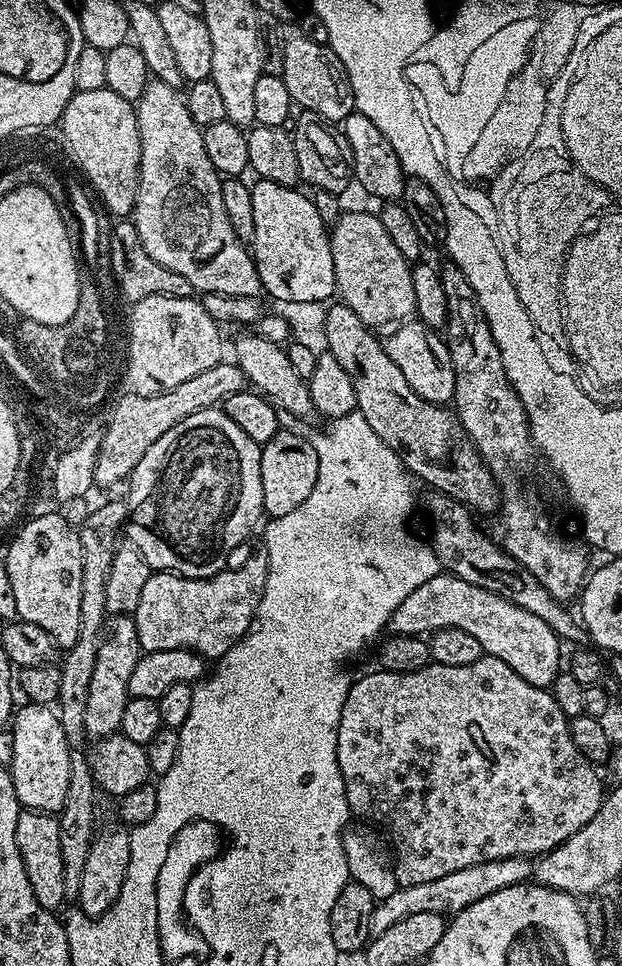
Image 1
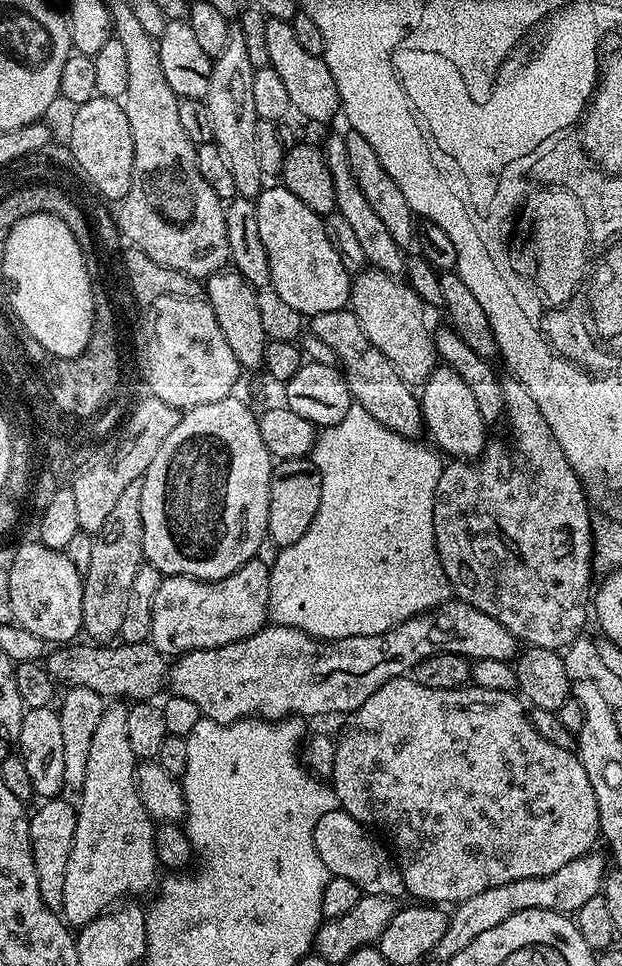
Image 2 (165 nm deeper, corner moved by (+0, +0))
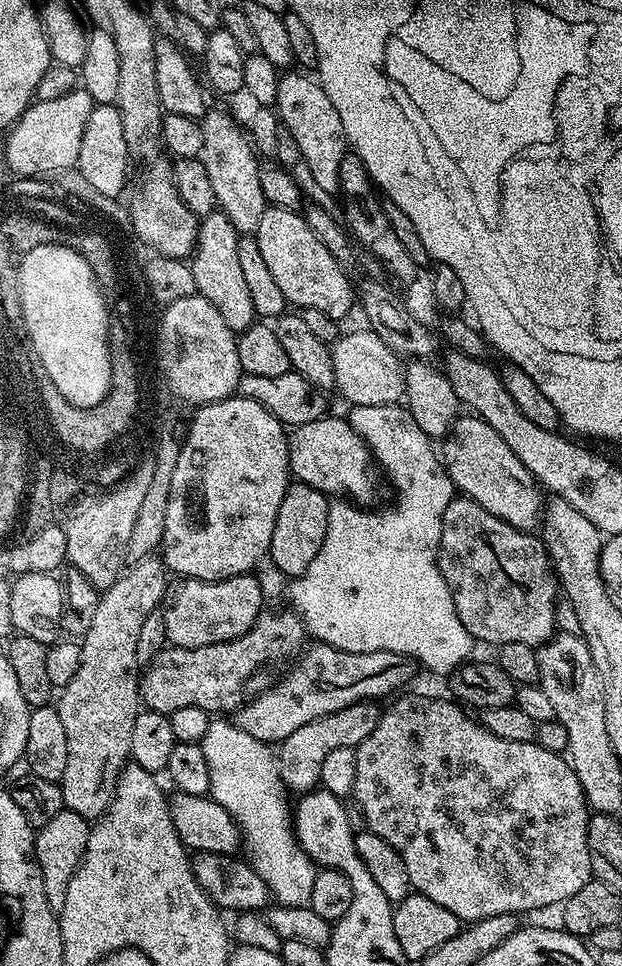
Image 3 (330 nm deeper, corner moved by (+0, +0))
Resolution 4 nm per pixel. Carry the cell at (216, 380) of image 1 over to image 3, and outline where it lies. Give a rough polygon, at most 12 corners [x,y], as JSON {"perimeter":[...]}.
{"perimeter":[[140,469],[117,493],[72,516],[67,563],[97,590],[121,575],[154,474]]}

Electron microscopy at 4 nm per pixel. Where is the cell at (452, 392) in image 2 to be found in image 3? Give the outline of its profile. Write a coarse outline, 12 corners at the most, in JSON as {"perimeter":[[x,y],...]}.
{"perimeter":[[480,416],[443,437],[457,493],[515,528],[541,523],[541,485]]}

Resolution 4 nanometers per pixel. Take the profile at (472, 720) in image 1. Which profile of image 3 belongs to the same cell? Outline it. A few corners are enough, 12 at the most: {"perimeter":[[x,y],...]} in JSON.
{"perimeter":[[404,696],[351,795],[462,922],[593,879],[571,763]]}

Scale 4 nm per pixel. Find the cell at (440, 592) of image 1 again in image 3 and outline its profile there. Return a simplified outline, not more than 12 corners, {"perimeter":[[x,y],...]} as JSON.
{"perimeter":[[309,643],[277,684],[236,709],[279,745],[352,703],[399,693],[408,655]]}

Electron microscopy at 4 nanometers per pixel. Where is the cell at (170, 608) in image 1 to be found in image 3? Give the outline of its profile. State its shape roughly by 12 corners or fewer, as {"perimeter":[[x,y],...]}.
{"perimeter":[[245,574],[177,579],[162,601],[168,644],[246,634],[265,607]]}

